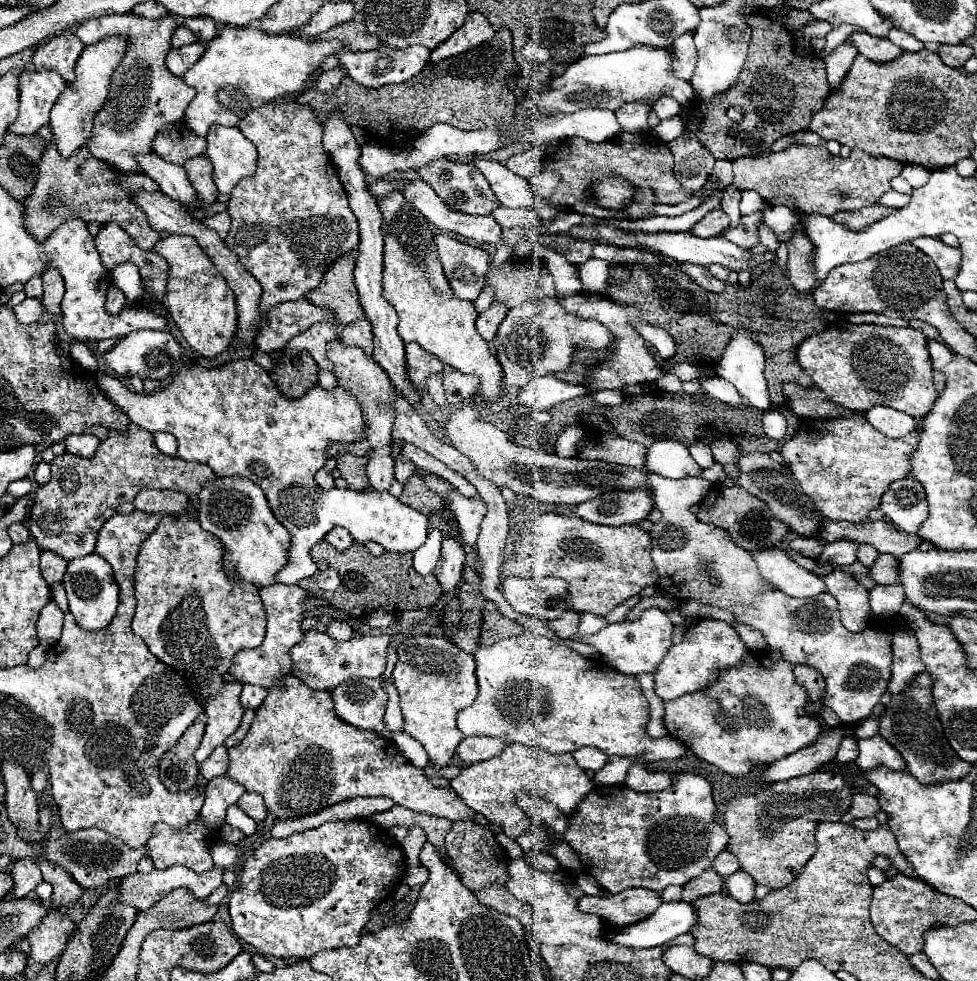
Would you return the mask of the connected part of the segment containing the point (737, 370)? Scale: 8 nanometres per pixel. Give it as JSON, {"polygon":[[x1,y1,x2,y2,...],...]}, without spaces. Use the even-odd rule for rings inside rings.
{"polygon":[[742,330,742,334,738,334,726,348,726,354,722,356,720,364,716,366,716,374,724,380,728,380,730,384,736,386,736,390,746,400,748,404,760,410,770,408,770,396,768,396,767,382,762,376,765,368,765,356,762,347,756,342,752,342,748,338,750,334,746,330]]}

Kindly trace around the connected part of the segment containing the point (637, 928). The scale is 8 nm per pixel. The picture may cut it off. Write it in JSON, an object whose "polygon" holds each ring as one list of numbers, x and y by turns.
{"polygon":[[662,902,658,910,638,924,604,930,604,940,626,948,664,946,696,924,696,910,688,902]]}

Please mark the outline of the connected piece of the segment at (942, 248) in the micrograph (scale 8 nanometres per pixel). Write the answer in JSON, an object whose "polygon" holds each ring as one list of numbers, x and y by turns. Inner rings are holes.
{"polygon":[[918,238,912,242,918,250,922,250,926,256,932,258,932,262,938,266,942,278,956,278,958,266,960,266,960,250,946,246,940,238]]}

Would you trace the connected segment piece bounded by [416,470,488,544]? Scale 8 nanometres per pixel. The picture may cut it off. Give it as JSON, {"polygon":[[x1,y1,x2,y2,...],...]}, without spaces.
{"polygon":[[416,470,424,484,436,492,444,504,448,506,448,510,454,514,454,520,458,522,458,528,462,532,462,540,466,544,476,544,478,532,480,532,480,522,486,514,486,504,480,498,464,498,462,494,458,494,458,490,452,490,452,484,446,480,438,480,434,474,430,472,420,472]]}

